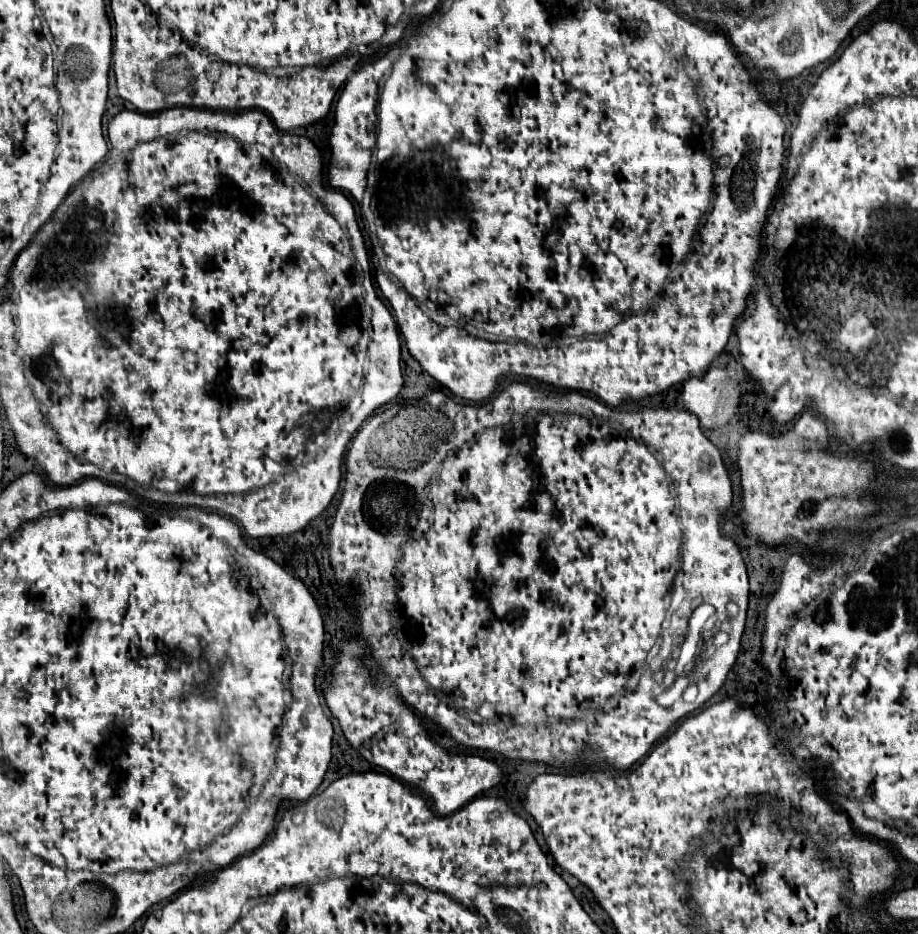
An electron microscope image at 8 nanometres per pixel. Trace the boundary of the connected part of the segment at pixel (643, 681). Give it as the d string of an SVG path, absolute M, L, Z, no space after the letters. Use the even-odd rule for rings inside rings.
M513 379L513 380L509 380L509 381L508 381L508 384L507 384L507 386L506 386L506 387L505 387L505 388L504 388L504 389L503 389L503 390L502 390L502 391L501 391L501 392L499 392L499 394L498 394L498 395L496 395L496 396L494 396L494 397L492 397L492 398L491 398L491 399L490 399L490 400L488 400L488 401L486 401L486 402L484 402L484 403L483 403L483 404L482 404L482 403L481 403L481 404L480 404L480 405L479 405L479 404L473 404L473 403L456 403L456 402L455 402L455 401L454 401L454 400L453 400L453 399L447 399L447 397L445 397L445 395L443 395L443 393L441 393L441 391L431 391L431 393L429 393L429 395L425 395L425 397L423 397L423 399L419 399L419 407L417 407L417 405L391 405L391 407L389 407L389 409L385 409L385 411L379 411L379 413L377 413L377 415L373 415L373 417L369 417L369 419L367 419L367 421L365 421L365 425L363 425L363 427L361 427L361 431L359 431L359 433L357 433L357 437L355 437L355 439L353 439L353 443L351 443L351 449L349 449L349 453L347 453L347 475L345 475L345 491L343 491L343 499L341 499L341 503L339 503L339 509L337 509L337 513L335 513L335 521L333 521L333 527L331 527L331 537L329 537L329 541L331 541L331 547L329 547L329 551L331 551L331 565L333 565L333 569L335 569L335 577L337 577L337 581L338 581L338 583L339 583L339 584L340 584L340 585L341 585L341 586L342 586L342 587L343 587L343 588L344 588L344 590L345 590L345 592L346 592L346 595L347 595L347 609L348 609L348 611L349 611L349 612L350 612L350 614L352 614L352 615L353 615L353 616L354 616L354 617L355 617L355 618L356 618L356 621L357 621L357 623L359 623L359 635L361 635L361 637L363 637L363 639L365 639L365 643L367 643L367 645L369 645L369 647L371 647L371 651L373 651L373 667L375 667L375 671L379 671L379 677L381 677L381 679L385 679L385 681L389 681L389 683L393 683L393 685L395 685L395 689L397 689L397 693L399 693L399 695L401 695L401 697L403 697L403 701L405 701L405 703L407 703L407 705L411 705L411 707L413 707L413 709L417 709L417 711L419 711L419 715L421 715L421 717L423 717L423 719L429 719L429 721L431 721L431 723L437 723L437 725L439 725L439 727L443 727L443 725L445 725L445 727L447 727L447 731L449 731L449 733L451 733L451 737L453 737L453 739L455 739L455 741L457 741L457 743L461 743L461 745L465 745L465 747L475 747L475 749L489 749L489 751L495 751L495 753L501 753L501 755L505 755L505 757L509 757L509 759L523 759L523 761L535 761L535 763L547 763L547 765L553 765L553 767L573 767L573 765L575 765L575 763L579 763L579 761L581 761L581 763L589 763L589 761L595 761L595 759L603 759L603 761L605 761L605 763L609 763L609 765L613 765L613 767L615 767L615 769L627 769L627 767L631 767L631 765L633 765L633 763L637 763L637 761L639 761L639 759L641 759L641 757L645 757L645 755L647 755L647 751L649 751L649 749L651 749L651 745L653 745L653 743L657 743L657 741L659 741L659 739L661 739L661 737L663 737L663 735L665 735L665 733L667 733L667 731L669 731L669 729L671 729L671 727L673 727L673 725L675 725L675 723L677 723L677 721L679 721L679 719L681 719L681 717L685 717L685 715L689 715L689 713L693 713L693 711L695 711L695 709L699 709L699 707L701 707L701 705L703 705L703 703L705 703L705 701L707 701L707 699L709 699L709 697L713 697L713 695L715 695L715 693L717 693L717 691L719 691L719 687L721 687L721 685L723 685L723 681L725 681L725 677L727 677L727 673L729 673L729 669L731 669L731 667L733 667L733 663L735 663L735 659L737 659L737 653L739 653L739 643L741 643L741 635L743 635L743 629L745 629L745 611L747 611L747 599L749 599L749 579L747 579L747 569L745 569L745 563L743 563L743 557L741 557L741 553L739 553L739 547L737 547L737 543L735 543L735 541L733 541L733 539L731 539L731 537L727 537L727 535L723 535L723 531L721 531L721 521L723 521L723 517L725 517L725 513L727 513L727 511L729 511L729 509L731 509L731 499L733 499L733 489L731 489L731 481L729 481L729 475L727 475L727 469L725 469L725 465L723 465L723 461L721 461L721 455L719 455L719 451L717 451L717 447L715 447L715 445L713 445L713 443L711 443L711 441L709 441L709 439L707 439L707 437L705 437L705 435L703 435L703 433L701 433L701 429L699 429L699 421L697 421L697 419L695 419L695 417L693 417L693 415L691 415L691 413L689 413L689 411L683 411L683 409L643 409L643 411L631 411L631 413L627 413L627 411L623 411L623 413L621 413L621 411L617 411L617 409L613 409L613 411L615 411L615 413L613 413L613 411L611 411L611 415L609 415L609 417L607 417L607 419L609 419L609 421L617 421L617 423L619 423L619 425L621 425L621 427L625 427L625 429L627 429L627 431L629 431L629 433L631 433L631 435L633 435L633 437L635 437L635 439L641 439L641 441L643 441L643 443L645 443L645 445L647 445L647 447L649 447L649 449L653 449L653 451L661 451L661 459L663 459L663 467L659 467L659 459L657 459L657 457L655 457L655 455L653 455L653 453L651 453L651 451L647 451L647 447L643 447L643 443L635 443L635 439L631 439L631 435L627 435L627 433L625 433L625 431L619 431L619 429L617 429L617 427L613 427L613 425L609 425L609 423L607 423L607 421L599 421L599 419L595 419L595 417L589 417L589 419L585 419L585 417L577 417L577 415L562 415L562 414L565 414L565 413L567 413L567 412L568 412L568 413L573 413L573 412L574 412L574 409L573 409L573 407L572 407L572 406L574 406L574 405L570 405L570 406L571 406L571 407L569 407L569 405L567 405L567 404L565 404L565 399L566 399L566 402L567 402L567 396L566 396L566 397L565 397L565 398L564 398L564 394L561 394L561 393L560 393L560 392L559 392L559 396L558 396L558 391L555 391L555 390L551 390L551 391L550 391L550 390L548 390L548 389L544 389L544 388L543 388L543 389L542 389L542 388L541 388L541 387L539 387L539 386L538 386L538 385L536 385L536 386L535 386L535 387L534 387L534 386L533 386L533 385L532 385L532 384L530 384L530 383L528 383L528 382L523 382L523 381L520 381L520 380L519 380L519 381L516 381L516 380L515 380L515 379ZM529 421L535 421L535 427L531 427L531 429L529 429L529 425L527 425L527 423L529 423ZM663 469L665 469L665 471L667 471L667 475L669 475L669 479L671 479L671 485L673 485L673 487L675 487L675 491L677 491L677 501L679 501L679 519L681 519L681 527L683 527L683 539L681 539L681 567L680 567L680 569L679 569L679 535L681 535L681 527L679 527L679 523L677 523L677 517L675 517L675 513L673 513L673 507L675 507L675 499L673 499L673 495L671 495L671 491L669 491L669 481L667 481L667 475L665 475L665 471L663 471ZM729 601L733 601L733 603L737 603L737 607L739 607L739 613L737 613L737 617L733 617L733 619L731 619L731 617L727 617L727 613L725 613L725 605L727 605L727 603L729 603ZM681 603L691 603L691 607L695 607L695 609L696 609L696 608L697 608L697 607L699 607L699 606L700 606L700 605L701 605L701 604L702 604L702 603L708 603L708 604L709 604L709 605L713 605L713 607L715 607L715 609L717 609L717 611L719 611L719 615L723 615L723 617L721 617L721 629L723 629L723 631L727 631L727 634L726 634L726 633L724 633L724 632L721 632L721 631L719 631L719 632L717 632L717 633L715 633L715 634L714 634L714 635L713 635L713 636L711 636L711 638L710 638L710 640L709 640L709 641L708 641L708 640L706 640L706 630L701 630L701 631L700 631L700 636L701 636L701 637L700 637L700 641L698 641L698 642L684 642L684 641L685 641L685 637L686 637L686 634L685 634L685 635L681 635L681 639L679 639L679 649L677 649L677 653L675 653L675 655L673 655L673 665L669 665L669 667L665 667L665 659L667 659L667 655L669 655L669 651L663 651L663 645L665 645L665 635L663 635L663 633L665 633L665 631L669 631L669 625L671 625L671 617L673 617L673 615L675 615L675 613L677 613L677 609L679 609L679 607L683 607L683 605L681 605ZM585 749L587 749L587 751L591 751L591 753L589 753L589 755L591 755L591 757L593 757L593 759L591 759L591 757L589 757L589 759L585 759L585 753L583 753L583 751L585 751Z

